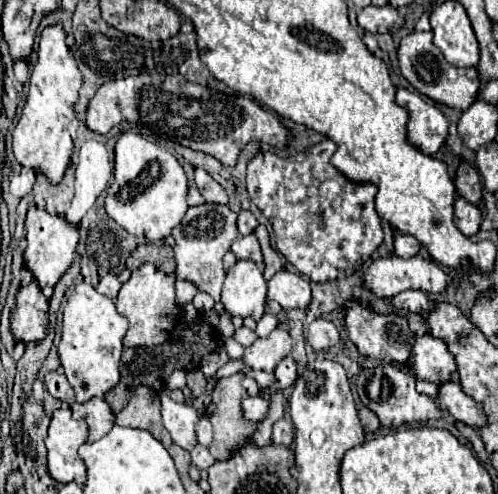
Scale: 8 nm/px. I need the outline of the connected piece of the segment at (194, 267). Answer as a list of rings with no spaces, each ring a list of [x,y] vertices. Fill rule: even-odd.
[[[202,204],[188,208],[180,226],[172,230],[176,240],[174,254],[176,254],[176,278],[192,282],[198,290],[208,292],[216,302],[220,302],[220,292],[224,284],[224,270],[222,258],[230,250],[230,244],[240,236],[236,228],[238,214],[232,212],[228,206],[220,204]]]

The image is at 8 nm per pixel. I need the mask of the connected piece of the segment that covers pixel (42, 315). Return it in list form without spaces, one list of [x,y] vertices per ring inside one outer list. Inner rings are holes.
[[[36,280],[20,288],[16,296],[16,308],[10,316],[10,326],[14,338],[26,344],[36,344],[46,336],[48,298],[42,294]]]

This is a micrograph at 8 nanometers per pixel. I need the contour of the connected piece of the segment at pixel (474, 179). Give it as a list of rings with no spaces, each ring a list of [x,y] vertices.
[[[468,162],[460,164],[460,168],[456,172],[454,186],[456,186],[458,194],[462,198],[466,198],[468,202],[472,202],[474,206],[478,206],[478,202],[482,200],[482,182],[480,182],[480,176],[478,176],[476,168],[470,166]]]

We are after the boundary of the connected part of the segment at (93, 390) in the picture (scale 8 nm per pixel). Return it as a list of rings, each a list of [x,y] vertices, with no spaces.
[[[80,282],[64,308],[62,338],[58,344],[58,356],[64,374],[76,390],[76,400],[86,402],[94,396],[104,396],[120,380],[120,354],[122,338],[128,330],[128,320],[118,314],[114,302],[94,290],[94,286]]]

